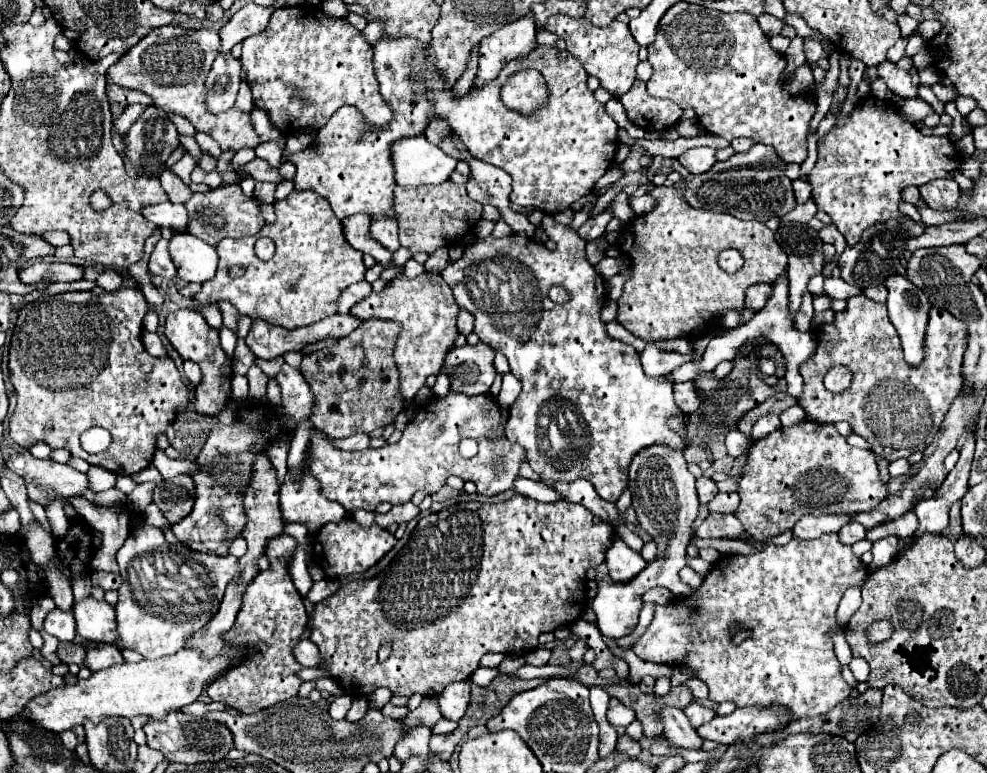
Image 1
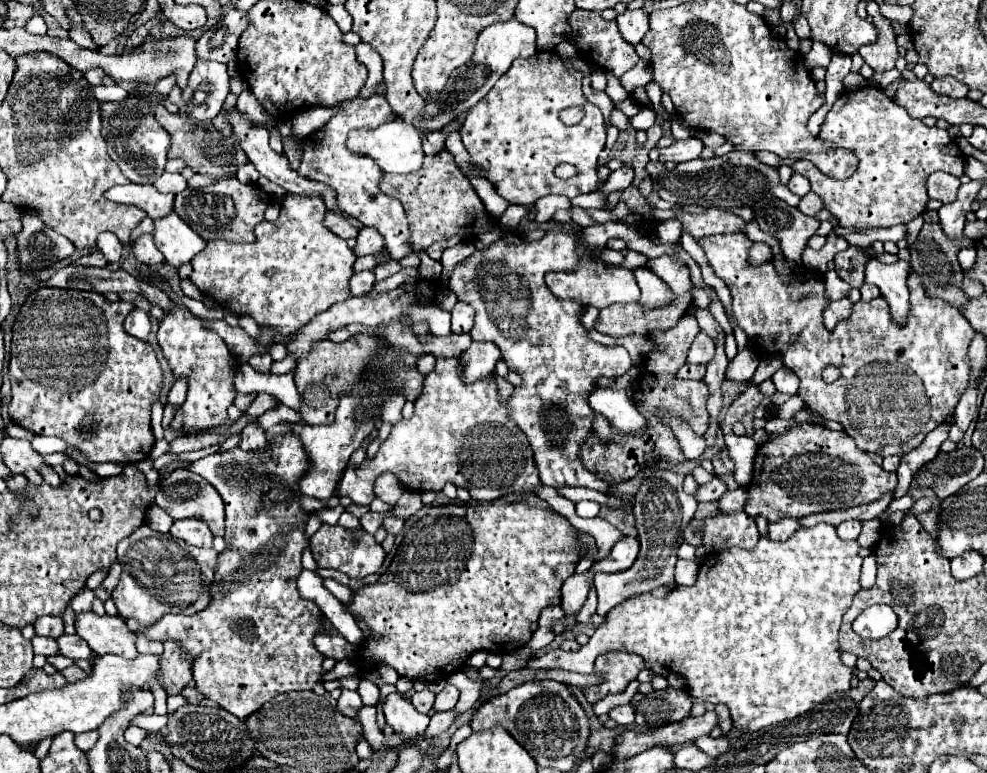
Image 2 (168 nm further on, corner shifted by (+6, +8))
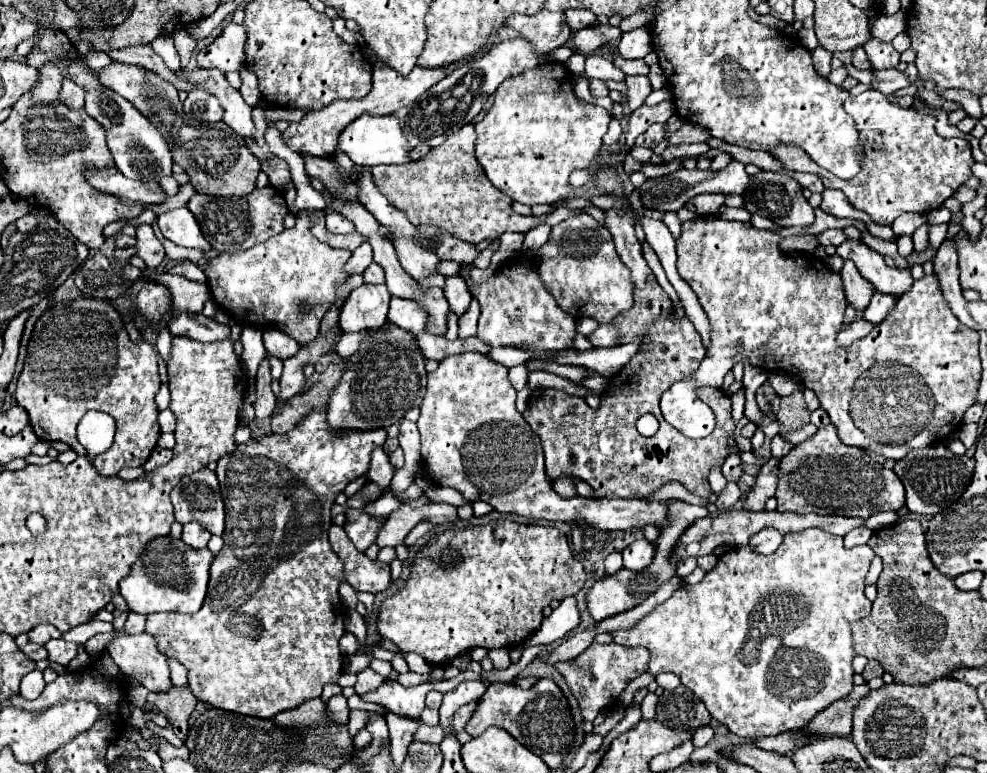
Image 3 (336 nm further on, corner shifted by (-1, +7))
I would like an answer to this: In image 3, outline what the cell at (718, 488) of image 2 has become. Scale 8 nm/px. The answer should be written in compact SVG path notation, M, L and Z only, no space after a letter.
M729 482L727 488L719 494L715 506L717 506L719 510L729 510L729 508L733 508L739 500L741 500L741 490L739 490L739 486L733 484L733 482Z

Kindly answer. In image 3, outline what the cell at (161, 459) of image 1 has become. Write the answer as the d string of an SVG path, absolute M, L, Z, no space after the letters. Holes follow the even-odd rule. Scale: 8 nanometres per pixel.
M325 406L309 412L293 430L251 438L245 448L239 444L233 454L217 462L217 478L225 502L225 544L213 558L205 604L195 614L149 614L145 628L165 656L179 660L189 670L189 688L197 700L245 716L273 718L279 712L297 708L305 700L319 698L325 684L337 684L345 664L339 638L345 634L349 610L339 598L339 584L345 582L343 564L327 540L331 506L337 492L343 492L349 482L367 474L373 448L383 446L385 440L385 428L369 432L329 430ZM239 492L267 494L263 504L255 496L251 514L249 506L245 506L247 496L243 496L239 514Z

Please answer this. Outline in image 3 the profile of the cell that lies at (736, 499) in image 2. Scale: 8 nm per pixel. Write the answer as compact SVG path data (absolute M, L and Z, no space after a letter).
M771 458L767 464L761 466L755 486L743 500L743 506L747 510L765 510L765 502L775 494L775 488L777 488L777 464L779 460Z

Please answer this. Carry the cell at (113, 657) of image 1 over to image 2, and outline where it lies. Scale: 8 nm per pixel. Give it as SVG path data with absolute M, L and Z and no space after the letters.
M60 635L58 647L60 647L60 653L70 659L96 659L94 651L78 635Z

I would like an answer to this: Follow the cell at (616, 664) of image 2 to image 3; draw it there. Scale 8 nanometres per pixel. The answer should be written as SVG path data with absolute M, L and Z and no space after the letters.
M591 644L581 656L573 658L573 662L557 662L557 672L565 678L569 690L579 702L583 720L593 722L595 716L613 706L619 694L627 688L631 680L635 680L639 674L647 672L649 668L649 650L647 648L625 648L619 644Z

